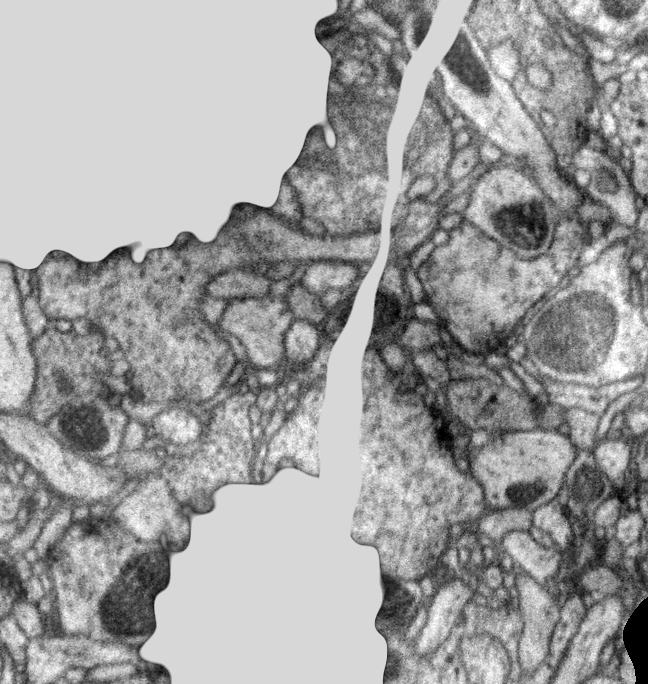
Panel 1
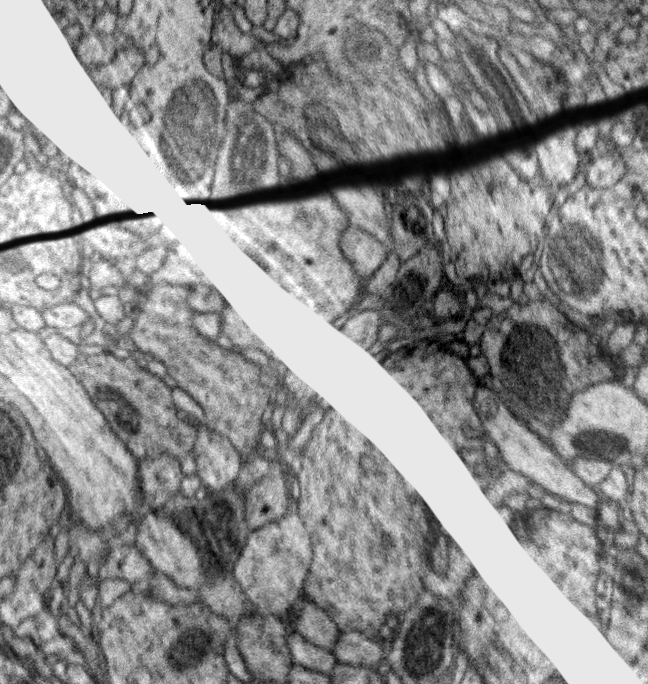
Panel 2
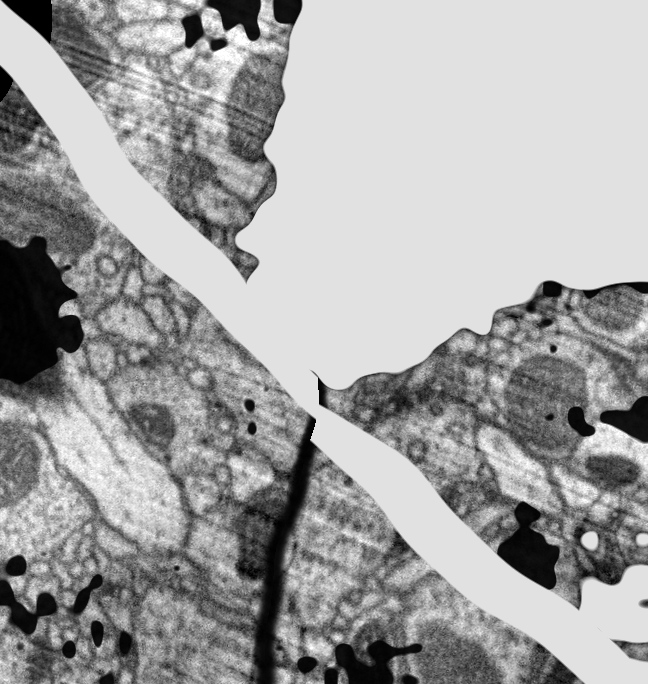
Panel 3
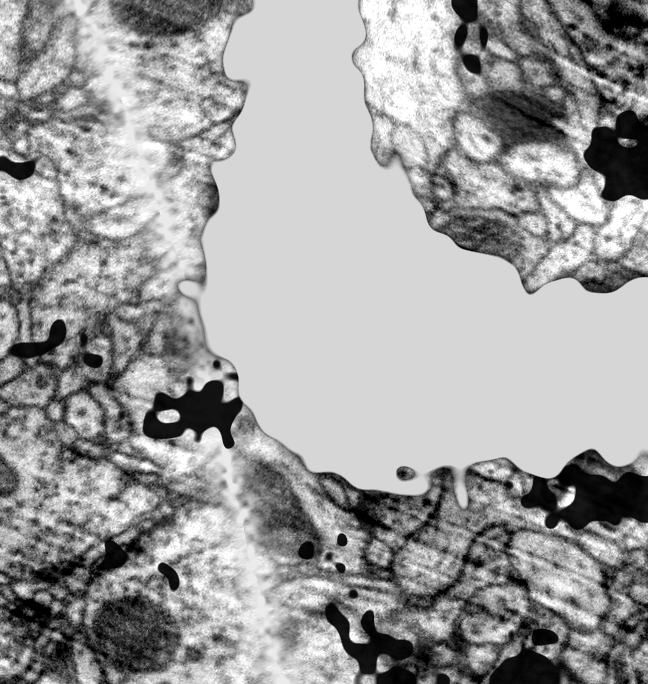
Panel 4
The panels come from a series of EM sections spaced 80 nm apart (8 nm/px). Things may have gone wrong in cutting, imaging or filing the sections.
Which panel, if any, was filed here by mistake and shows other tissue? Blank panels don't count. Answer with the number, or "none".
4

